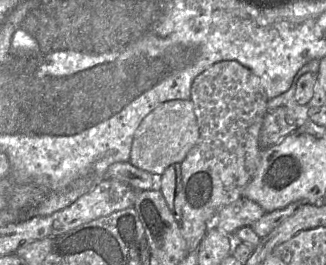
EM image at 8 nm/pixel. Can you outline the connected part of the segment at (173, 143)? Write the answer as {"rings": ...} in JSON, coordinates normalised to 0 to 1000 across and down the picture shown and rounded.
{"rings":[[[586,377],[515,385],[454,430],[405,536],[396,615],[414,630],[497,660],[531,619],[555,619],[613,513],[598,411]]]}

